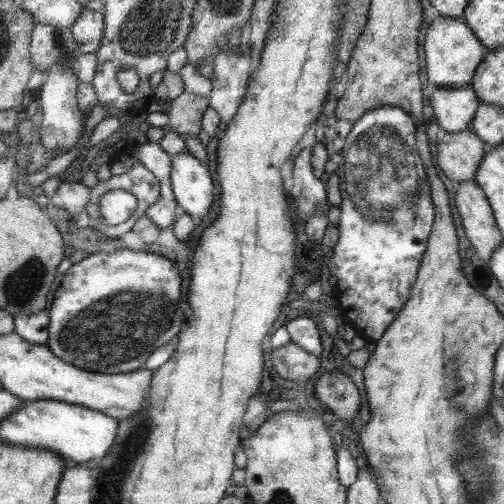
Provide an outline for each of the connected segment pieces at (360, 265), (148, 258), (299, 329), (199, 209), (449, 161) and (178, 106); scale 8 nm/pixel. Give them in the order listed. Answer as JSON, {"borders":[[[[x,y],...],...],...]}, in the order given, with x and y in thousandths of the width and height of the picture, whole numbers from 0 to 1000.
{"borders":[[[[764,206],[730,218],[698,244],[692,266],[683,274],[681,296],[671,300],[679,317],[665,337],[673,359],[677,401],[669,456],[673,472],[659,490],[651,542],[669,552],[661,567],[673,631],[690,639],[706,667],[726,681],[744,683],[758,673],[780,633],[794,623],[796,609],[810,599],[817,563],[833,532],[863,440],[863,409],[857,405],[855,373],[827,296],[827,254],[812,222],[780,208]]],[[[232,494],[222,502],[185,502],[145,524],[125,548],[99,607],[95,690],[137,722],[175,738],[242,742],[286,728],[294,708],[327,679],[357,663],[371,603],[359,599],[359,552],[343,520],[306,500]]],[[[585,629],[563,645],[571,659],[575,681],[633,710],[639,698],[637,665],[633,665],[625,647],[625,639],[613,629]]],[[[357,304],[339,310],[339,315],[341,381],[355,417],[393,438],[423,405],[419,345],[379,306]]],[[[935,254],[903,264],[885,264],[867,280],[867,329],[901,365],[938,359],[946,331],[962,310],[964,290]]],[[[363,179],[337,200],[337,210],[329,220],[337,258],[349,262],[361,276],[365,270],[391,272],[395,246],[411,212],[409,190],[371,185]]]]}

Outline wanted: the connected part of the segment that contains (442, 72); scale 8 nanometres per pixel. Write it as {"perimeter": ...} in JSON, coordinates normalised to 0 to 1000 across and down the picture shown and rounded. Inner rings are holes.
{"perimeter":[[[879,30],[859,38],[847,52],[839,79],[843,139],[851,167],[879,177],[907,177],[933,169],[946,133],[966,109],[942,65],[915,36]]]}

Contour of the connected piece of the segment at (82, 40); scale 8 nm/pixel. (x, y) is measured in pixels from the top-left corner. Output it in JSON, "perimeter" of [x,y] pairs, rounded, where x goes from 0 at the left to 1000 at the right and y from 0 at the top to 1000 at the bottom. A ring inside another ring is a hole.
{"perimeter":[[[179,20],[167,24],[143,52],[149,79],[157,83],[157,101],[163,107],[188,105],[204,87],[210,58],[210,24],[202,20]]]}

